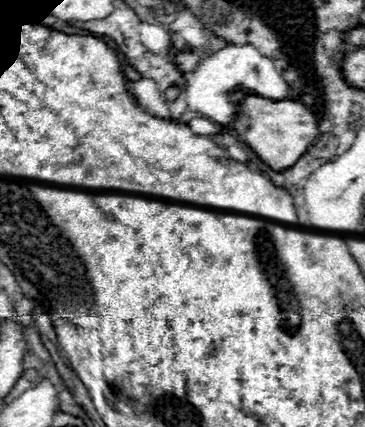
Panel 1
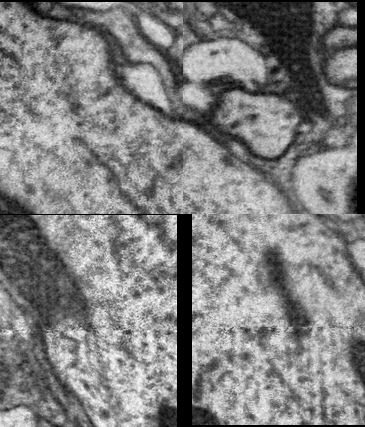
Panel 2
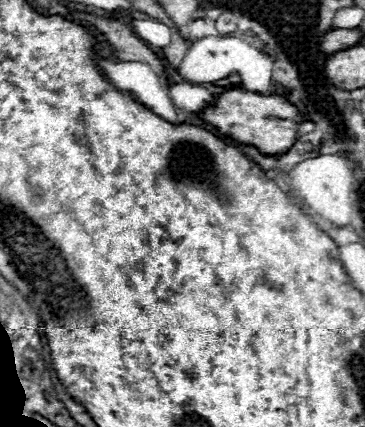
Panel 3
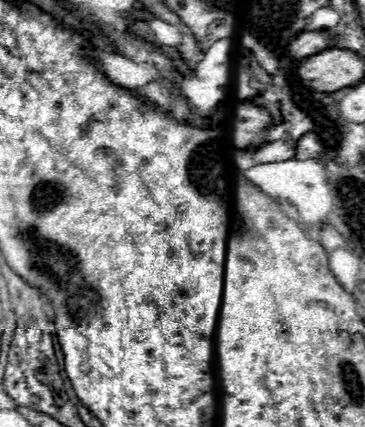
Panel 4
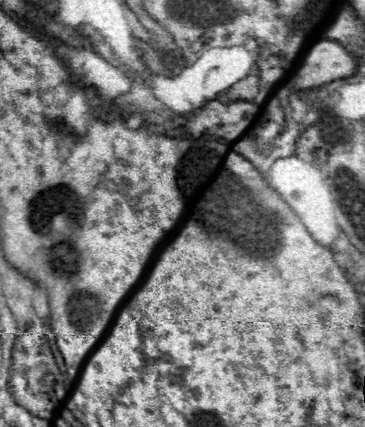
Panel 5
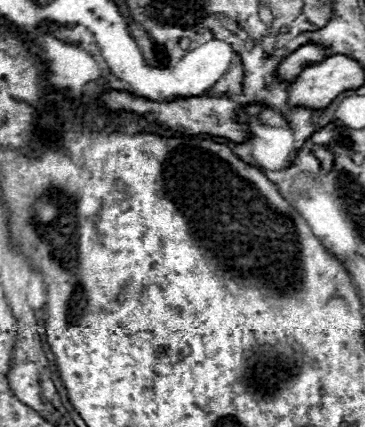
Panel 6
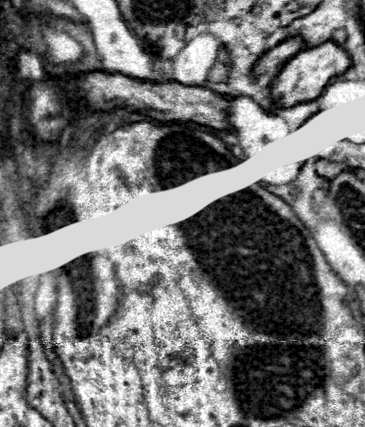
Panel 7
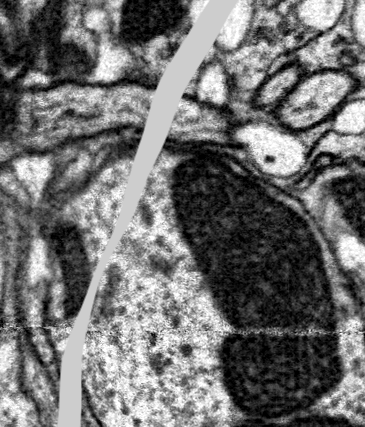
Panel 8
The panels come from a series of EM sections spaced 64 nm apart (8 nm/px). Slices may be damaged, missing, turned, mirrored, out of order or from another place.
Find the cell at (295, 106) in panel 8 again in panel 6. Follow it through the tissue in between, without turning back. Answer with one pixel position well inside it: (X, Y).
(317, 86)

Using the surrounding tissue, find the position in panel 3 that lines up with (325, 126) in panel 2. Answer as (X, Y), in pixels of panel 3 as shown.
(333, 125)

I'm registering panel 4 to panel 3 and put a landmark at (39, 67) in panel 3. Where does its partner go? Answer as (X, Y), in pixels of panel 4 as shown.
(46, 67)

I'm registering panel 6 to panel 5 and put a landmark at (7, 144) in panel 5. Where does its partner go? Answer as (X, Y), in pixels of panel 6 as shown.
(0, 140)

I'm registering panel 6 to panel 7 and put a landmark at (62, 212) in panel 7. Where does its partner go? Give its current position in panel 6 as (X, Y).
(67, 224)

